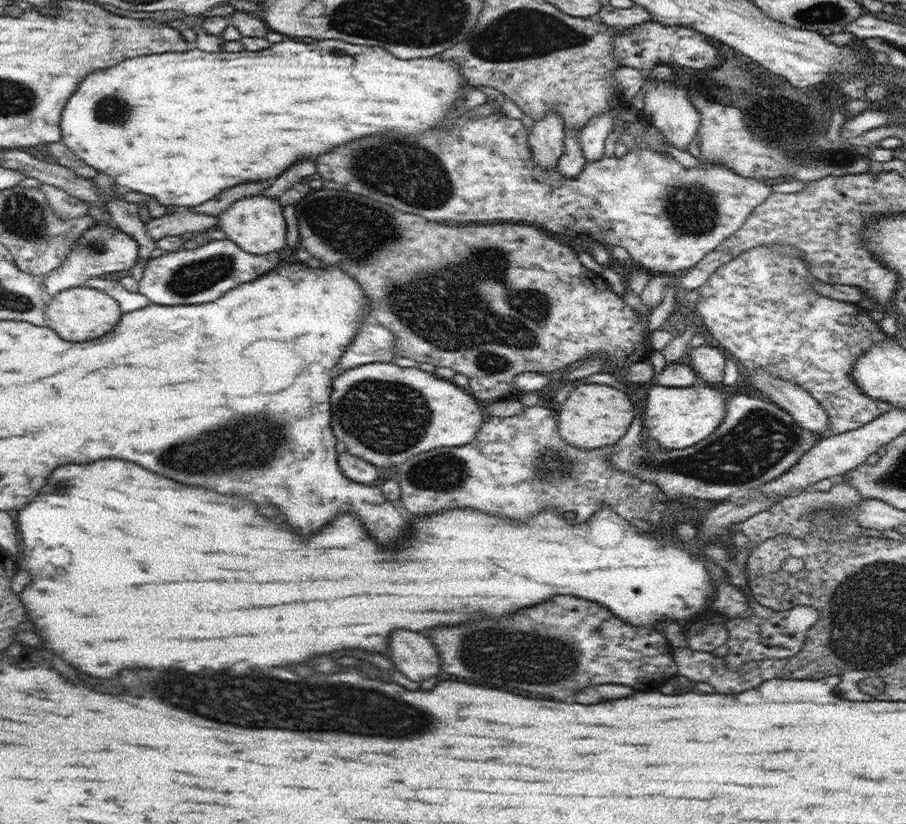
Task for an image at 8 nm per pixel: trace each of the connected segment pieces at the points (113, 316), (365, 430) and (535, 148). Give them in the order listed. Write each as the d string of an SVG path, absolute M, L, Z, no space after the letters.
M82 284L52 296L46 303L45 314L50 318L47 326L56 330L58 336L70 342L84 342L112 332L121 321L123 312L120 310L118 301L106 294L106 291Z
M372 362L370 364L361 364L360 366L340 372L340 376L338 376L338 378L334 380L334 384L332 384L331 405L331 425L334 436L336 436L338 441L344 442L348 452L351 452L358 458L367 460L370 464L374 464L377 467L397 466L402 464L404 460L408 460L410 456L416 456L416 454L422 454L423 452L428 452L434 448L464 446L475 439L478 429L488 416L487 410L485 410L483 406L478 405L478 401L473 397L469 390L462 390L460 386L448 382L448 379L440 378L434 373L428 373L421 370L420 367L402 368L394 362Z
M546 111L527 136L534 162L542 168L556 167L565 147L564 119L556 111Z

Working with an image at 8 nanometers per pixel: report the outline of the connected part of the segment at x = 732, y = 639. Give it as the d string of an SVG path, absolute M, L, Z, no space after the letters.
M748 595L751 615L749 617L727 618L727 645L730 650L724 656L728 670L736 672L749 660L785 659L800 652L808 629L818 620L819 610L806 605L796 606L787 611L775 611L762 606Z

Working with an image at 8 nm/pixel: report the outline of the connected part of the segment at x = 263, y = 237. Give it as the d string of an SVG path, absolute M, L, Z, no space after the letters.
M248 196L232 204L228 210L218 216L216 227L226 233L242 250L255 255L279 252L287 245L287 224L283 215L283 207L277 199L268 196Z

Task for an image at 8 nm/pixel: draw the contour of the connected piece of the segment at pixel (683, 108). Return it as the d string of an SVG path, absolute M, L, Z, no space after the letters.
M645 80L644 107L642 117L647 119L664 134L668 142L680 150L687 150L692 139L696 137L700 127L700 114L688 99L688 92L680 88L676 82L660 82L660 80Z

